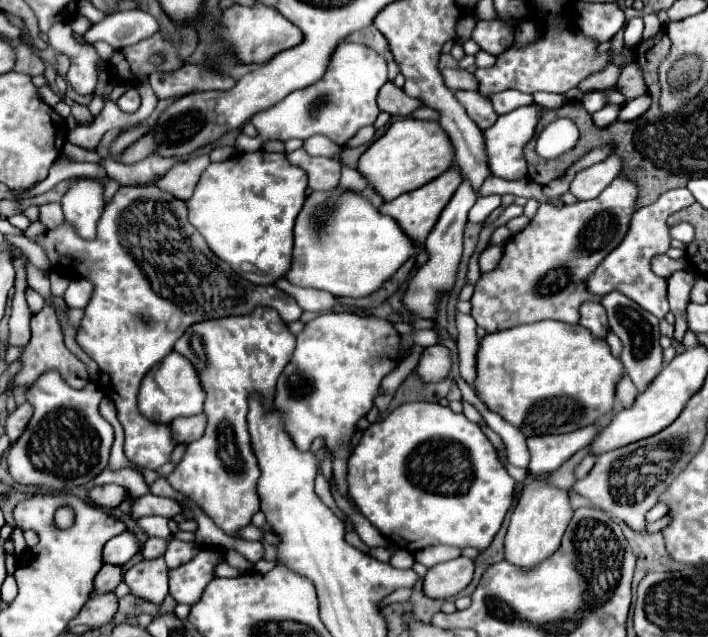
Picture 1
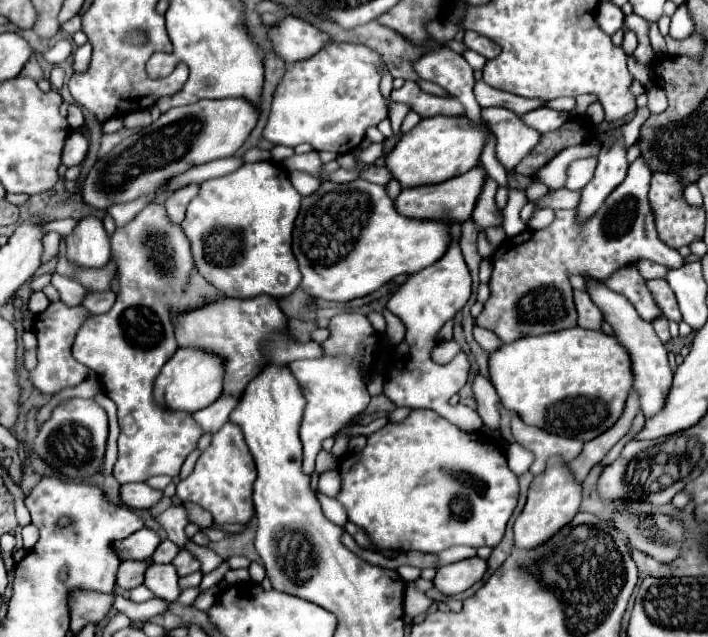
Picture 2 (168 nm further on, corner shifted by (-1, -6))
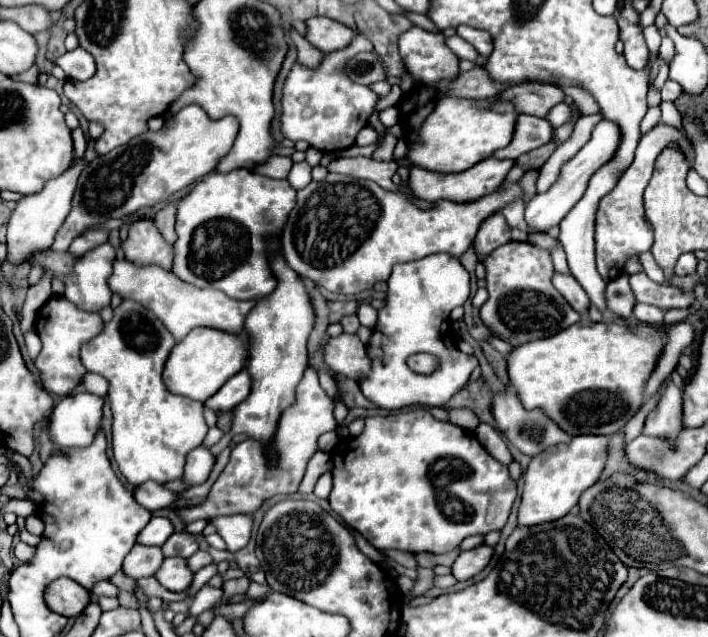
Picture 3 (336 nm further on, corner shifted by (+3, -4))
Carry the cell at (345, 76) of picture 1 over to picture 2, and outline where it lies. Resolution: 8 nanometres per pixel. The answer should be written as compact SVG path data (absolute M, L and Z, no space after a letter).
M333 42L315 56L293 64L273 94L263 138L291 148L307 142L315 150L329 150L335 154L355 150L363 142L365 130L389 116L389 108L379 90L381 66L383 60L377 52L349 42Z

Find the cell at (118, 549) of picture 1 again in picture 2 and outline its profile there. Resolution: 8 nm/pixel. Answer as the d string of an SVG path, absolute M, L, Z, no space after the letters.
M141 528L137 534L129 536L127 540L117 542L115 550L121 560L147 560L149 556L153 556L159 542L161 538L157 532L149 528Z

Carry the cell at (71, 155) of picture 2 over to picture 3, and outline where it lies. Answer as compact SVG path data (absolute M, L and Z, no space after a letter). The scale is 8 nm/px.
M75 128L73 130L73 148L75 148L75 160L83 158L83 152L85 152L85 136L83 136L81 128Z

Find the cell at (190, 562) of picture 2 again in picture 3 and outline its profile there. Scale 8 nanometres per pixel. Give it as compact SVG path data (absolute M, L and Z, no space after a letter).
M197 550L189 560L187 560L187 566L189 566L189 570L193 570L193 572L197 572L197 570L201 570L201 568L205 568L205 566L209 566L213 560L211 560L211 556L209 556L208 552L203 552L203 550Z

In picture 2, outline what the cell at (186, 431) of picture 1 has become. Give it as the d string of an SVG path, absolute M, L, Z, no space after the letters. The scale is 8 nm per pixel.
M223 394L213 404L209 404L207 408L197 410L193 416L205 432L215 434L229 420L229 414L237 404L239 404L239 396L225 396Z

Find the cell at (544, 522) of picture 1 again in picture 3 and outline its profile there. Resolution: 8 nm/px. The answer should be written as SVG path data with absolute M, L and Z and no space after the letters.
M575 436L569 444L551 446L549 450L543 450L543 454L537 454L541 458L531 458L529 468L523 474L525 488L521 496L517 524L537 526L569 514L571 508L579 502L579 496L599 480L605 466L607 442L609 440L601 436Z

